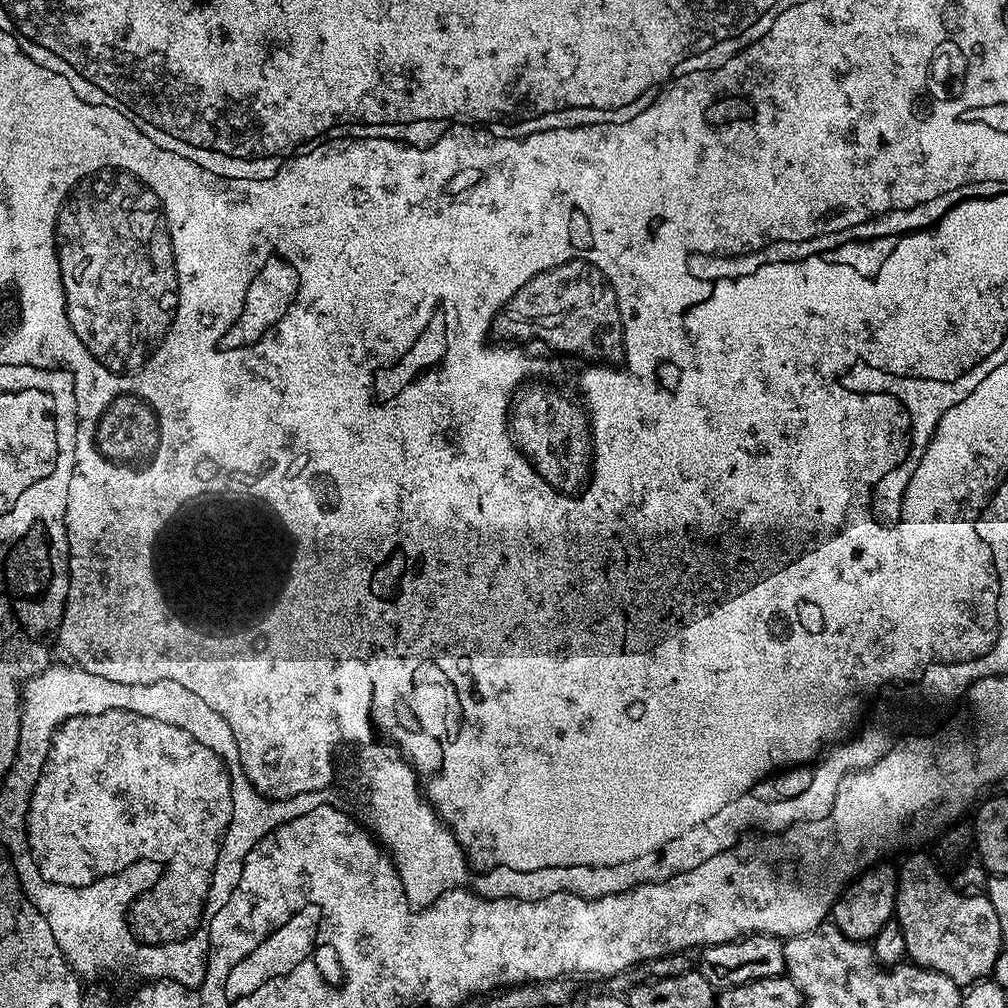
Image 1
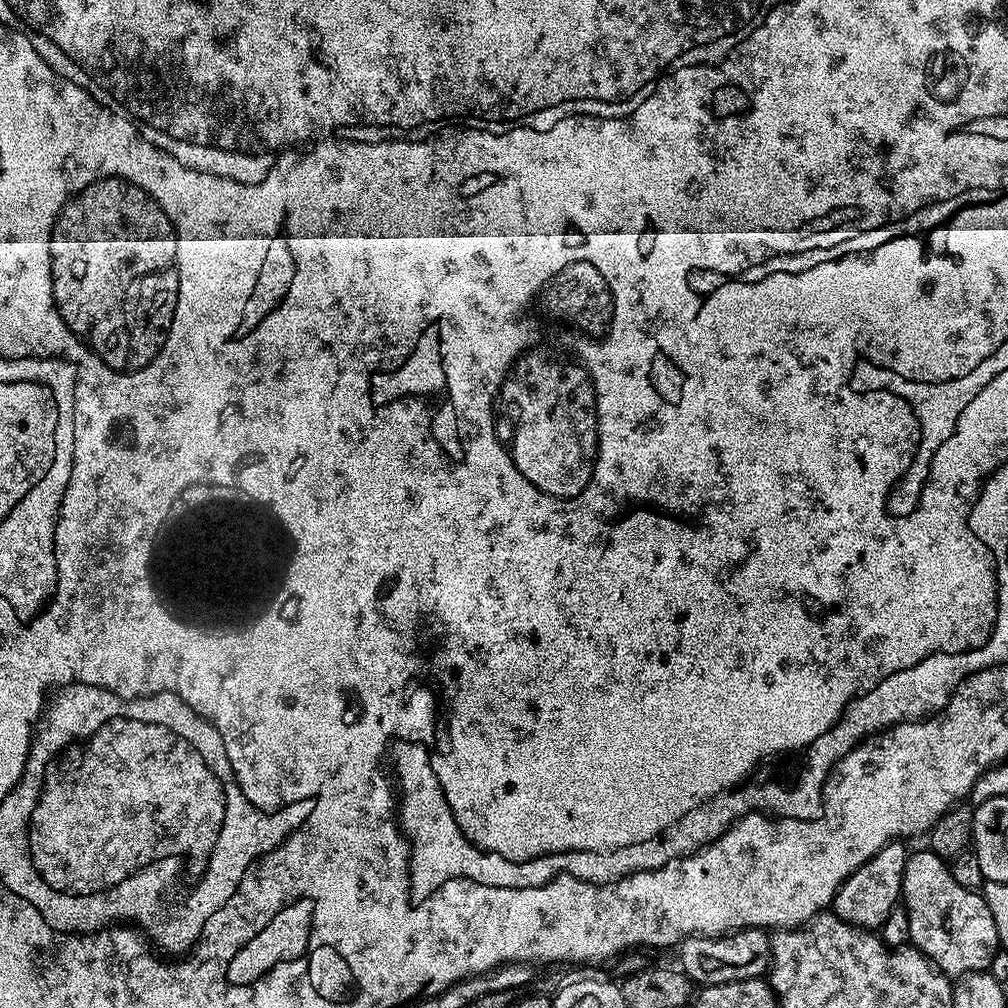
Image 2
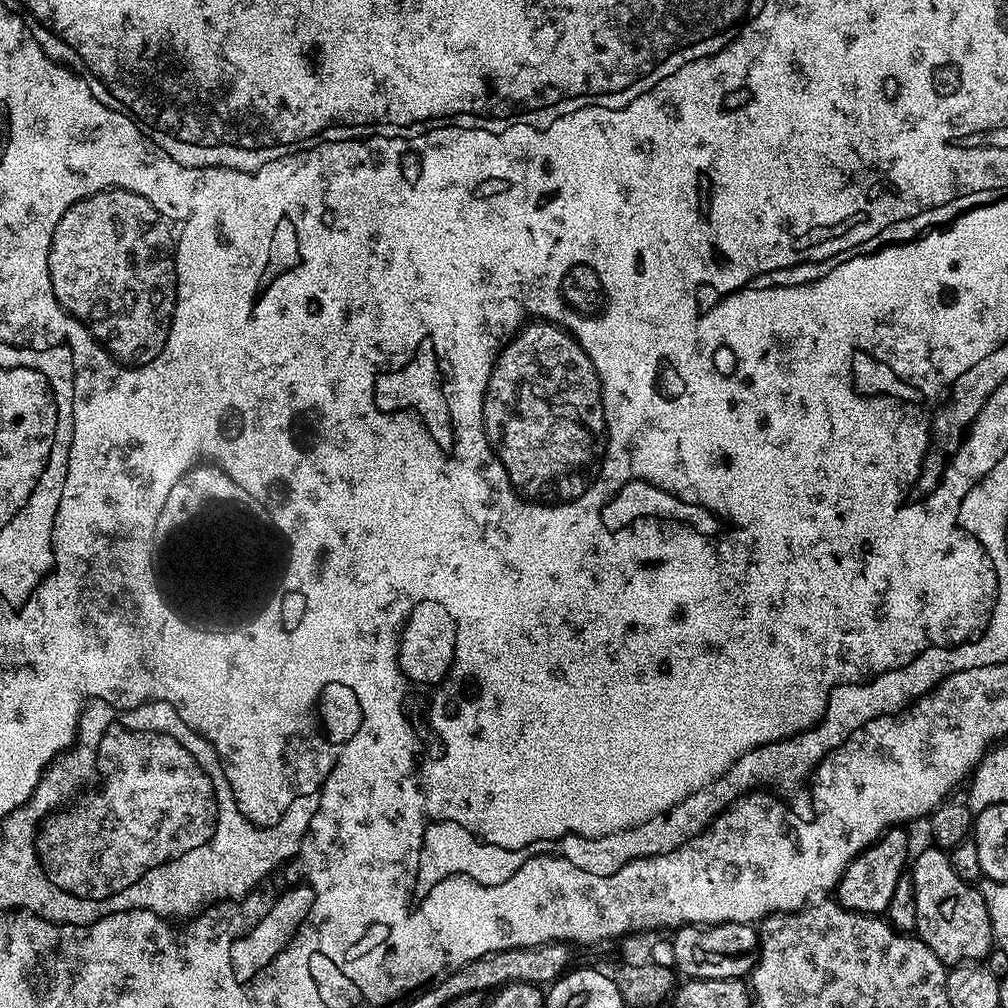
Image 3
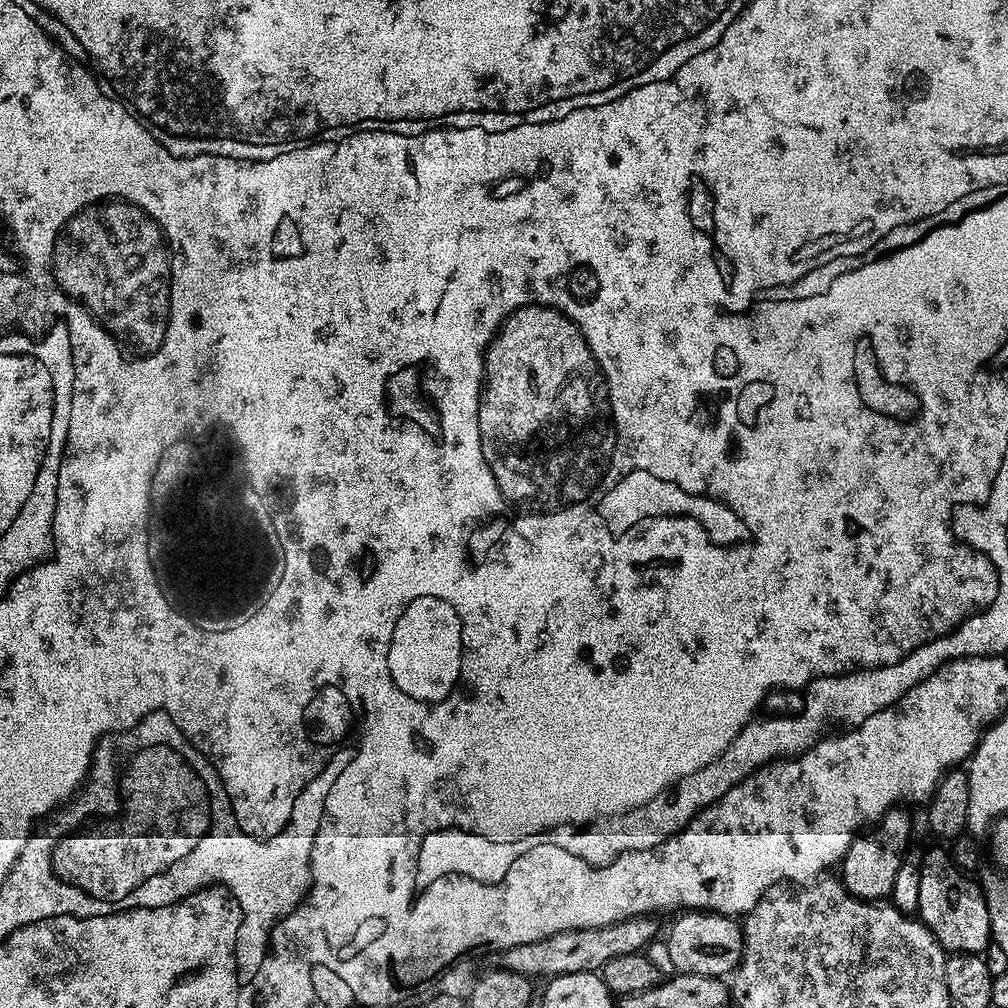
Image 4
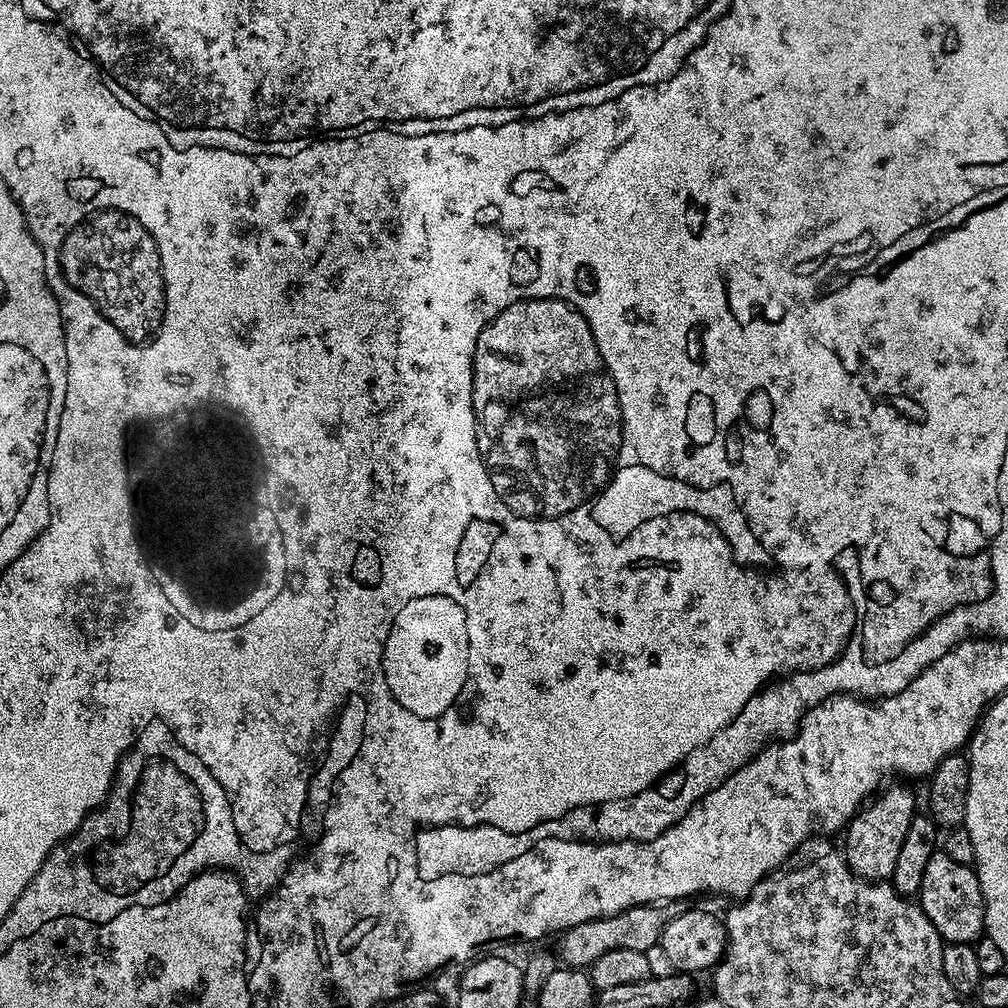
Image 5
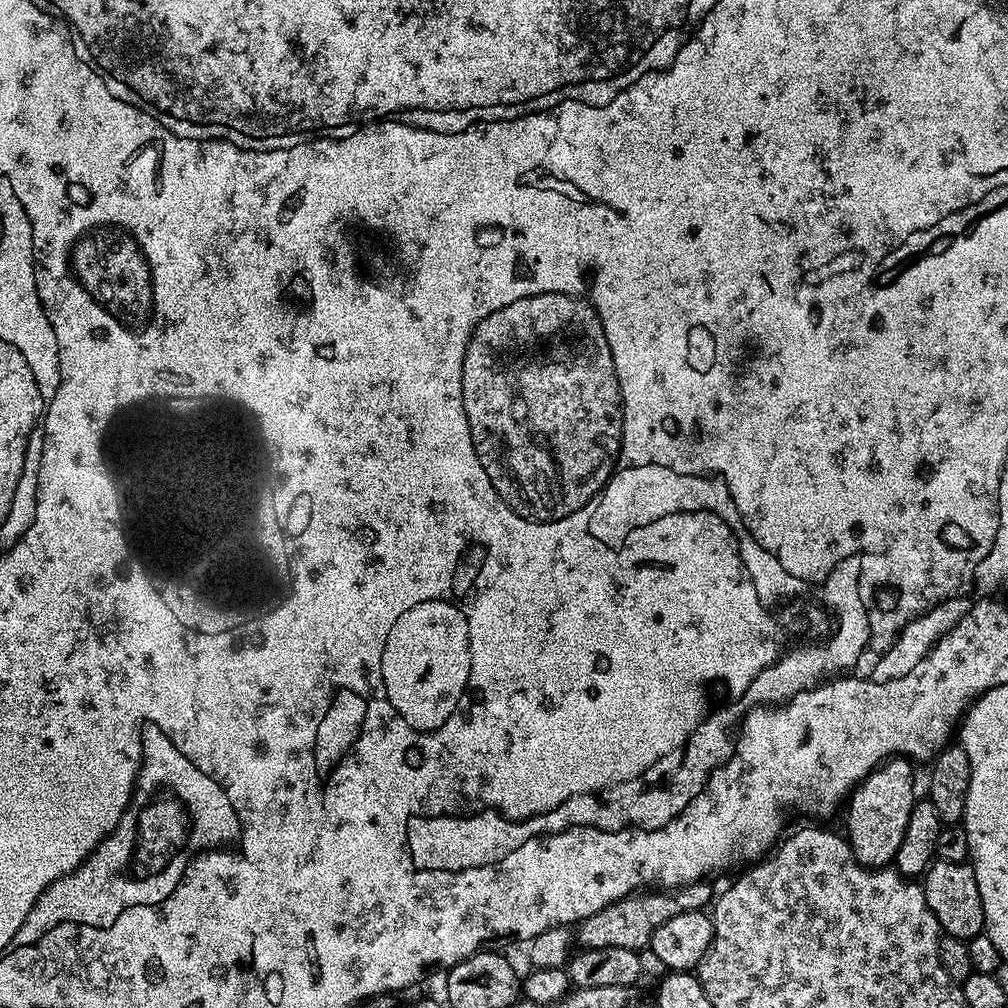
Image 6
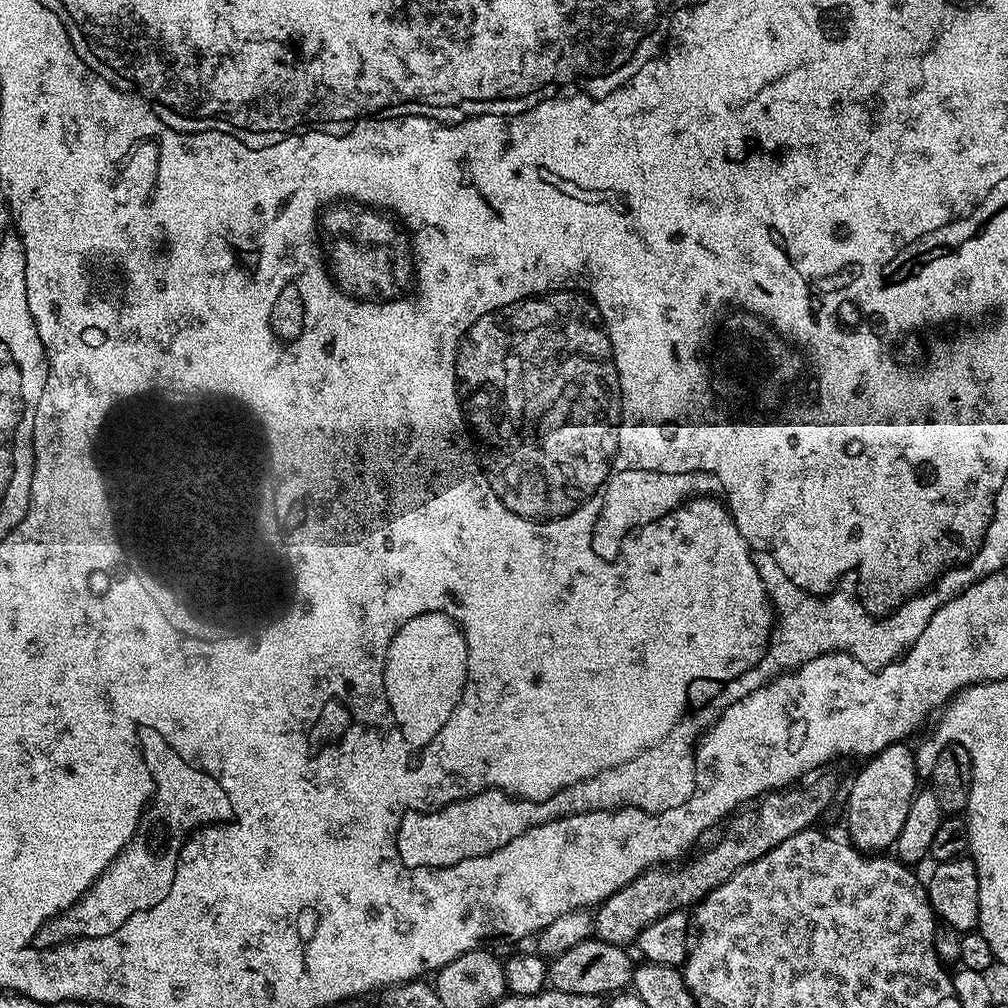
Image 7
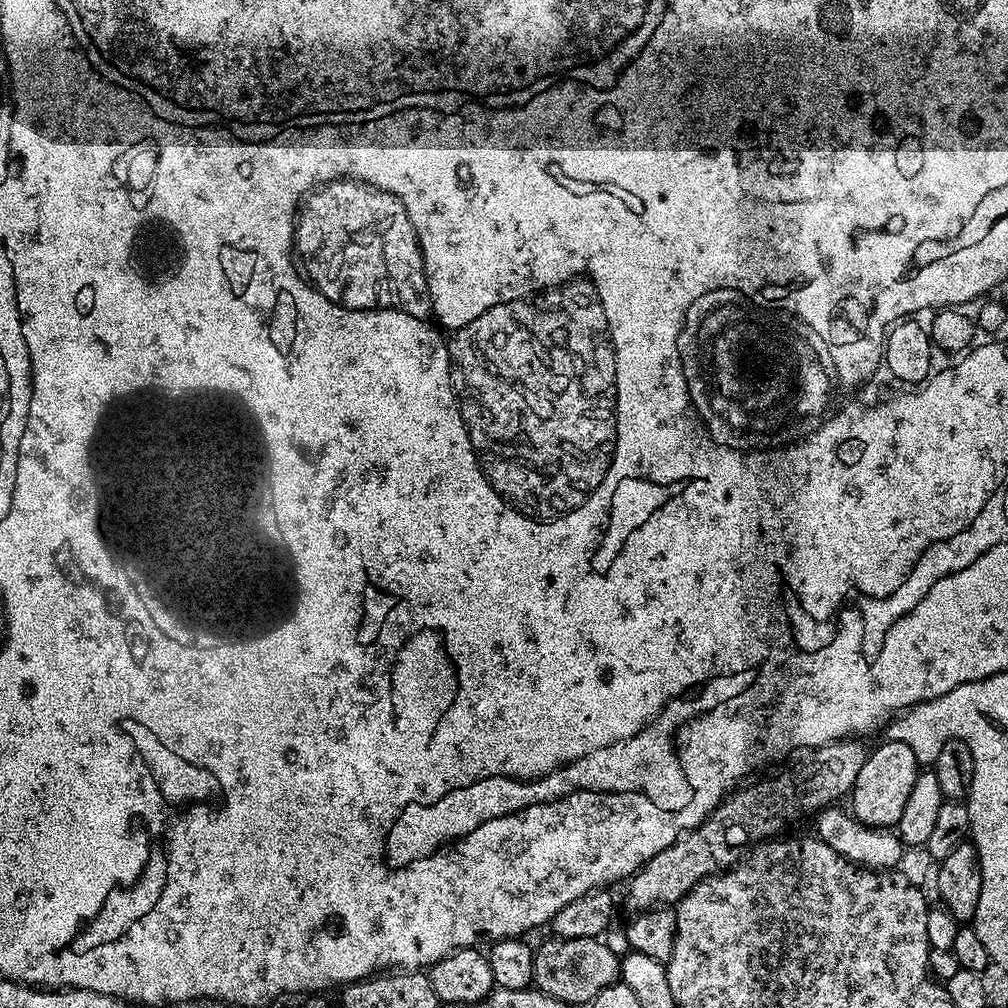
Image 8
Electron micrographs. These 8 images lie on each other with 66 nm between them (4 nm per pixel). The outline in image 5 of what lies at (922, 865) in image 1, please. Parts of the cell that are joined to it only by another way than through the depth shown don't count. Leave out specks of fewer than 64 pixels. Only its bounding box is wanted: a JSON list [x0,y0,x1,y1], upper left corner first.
[918,850,984,944]

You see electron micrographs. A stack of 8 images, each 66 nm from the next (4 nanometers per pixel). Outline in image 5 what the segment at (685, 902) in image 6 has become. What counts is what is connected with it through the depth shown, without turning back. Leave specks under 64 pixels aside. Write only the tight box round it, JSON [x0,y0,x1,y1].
[554,901,684,970]

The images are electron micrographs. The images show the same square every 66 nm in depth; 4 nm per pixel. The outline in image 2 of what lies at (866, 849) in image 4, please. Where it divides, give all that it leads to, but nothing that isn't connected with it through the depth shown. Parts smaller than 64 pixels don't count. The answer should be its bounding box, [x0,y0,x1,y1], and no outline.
[830,842,910,930]

